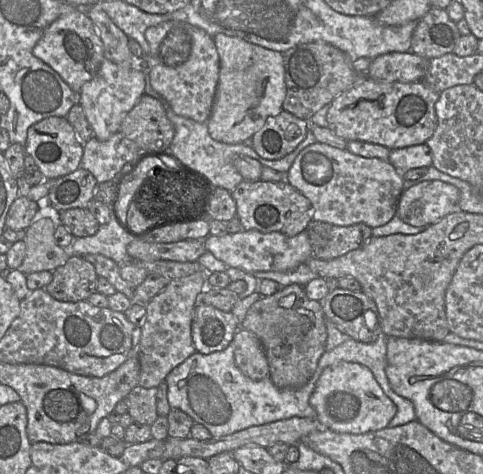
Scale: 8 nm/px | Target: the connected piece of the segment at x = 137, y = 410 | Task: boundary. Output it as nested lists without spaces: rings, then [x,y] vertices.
[[[134,387],[126,397],[128,414],[140,424],[151,426],[159,417],[157,413],[157,388]]]

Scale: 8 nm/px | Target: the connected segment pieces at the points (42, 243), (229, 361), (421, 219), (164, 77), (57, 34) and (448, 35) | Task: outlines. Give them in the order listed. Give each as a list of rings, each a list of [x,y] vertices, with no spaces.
[[[40,218],[25,231],[26,253],[23,262],[17,268],[27,274],[39,271],[54,271],[63,265],[71,253],[62,248],[54,239],[55,225],[51,219]]]
[[[233,346],[210,354],[195,352],[175,367],[166,377],[168,401],[171,408],[188,414],[195,423],[203,425],[212,439],[220,439],[251,426],[258,426],[291,417],[316,418],[309,400],[321,372],[298,388],[280,388],[270,377],[252,380],[236,365]]]
[[[423,180],[406,186],[397,203],[398,216],[404,222],[427,227],[458,209],[460,190],[440,180]]]
[[[167,21],[145,31],[149,44],[146,73],[151,87],[178,116],[207,122],[219,79],[219,55],[213,38],[204,30],[182,21]]]
[[[78,8],[53,21],[34,46],[33,55],[50,66],[78,96],[82,86],[98,71],[104,58],[103,44],[91,20]]]
[[[430,8],[418,21],[412,35],[411,52],[433,59],[451,53],[461,34],[445,9]]]

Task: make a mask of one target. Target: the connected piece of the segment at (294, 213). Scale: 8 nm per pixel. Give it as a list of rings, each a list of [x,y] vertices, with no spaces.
[[[243,180],[231,195],[236,202],[236,216],[245,230],[258,230],[263,233],[281,232],[295,236],[306,231],[313,221],[311,202],[286,180],[278,182]]]

